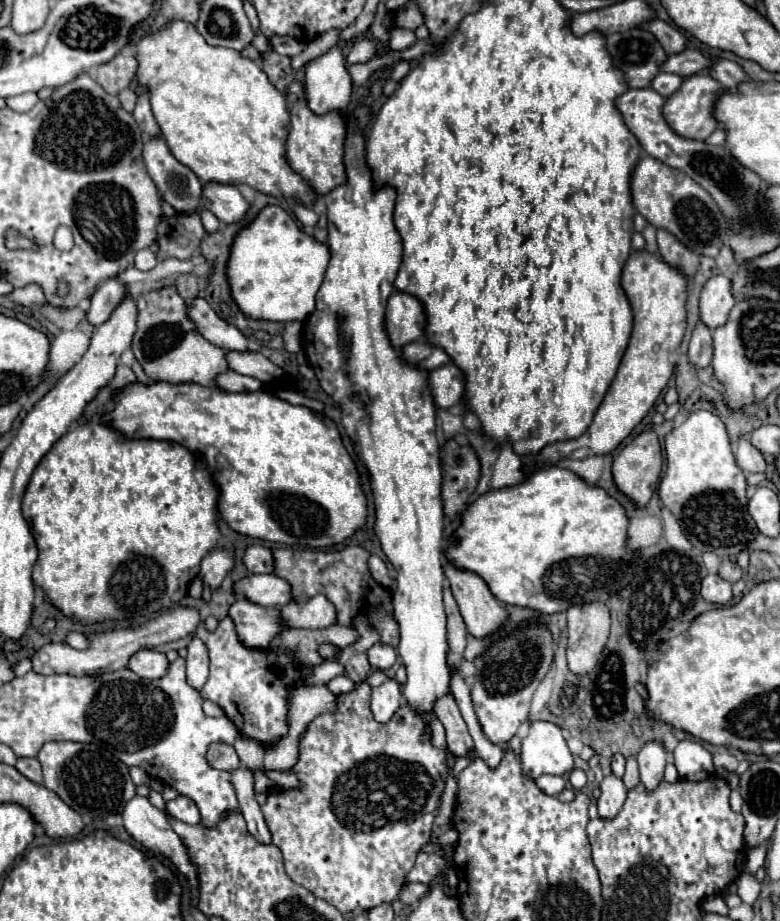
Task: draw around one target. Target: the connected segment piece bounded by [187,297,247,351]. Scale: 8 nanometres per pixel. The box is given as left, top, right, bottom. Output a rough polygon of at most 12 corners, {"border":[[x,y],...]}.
{"border":[[205,299],[187,315],[209,343],[245,351],[243,333],[223,321]]}

